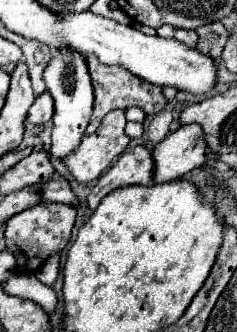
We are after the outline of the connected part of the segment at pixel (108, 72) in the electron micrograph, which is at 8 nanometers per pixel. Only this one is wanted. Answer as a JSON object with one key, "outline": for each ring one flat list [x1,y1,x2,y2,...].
{"outline":[[97,56,87,58,87,64,91,70,91,80,93,80,93,88,95,88,95,104,93,104,93,114,91,114,89,126,85,128,85,134,93,134,101,126,103,118,111,110,117,110,117,108,127,110,131,106,137,106,137,108,145,110,147,114,157,114,165,108,167,100,163,98,159,86,147,86,147,82,141,82,141,78,137,78,135,74,129,74,129,70,125,70,123,66,105,66,97,60]]}

